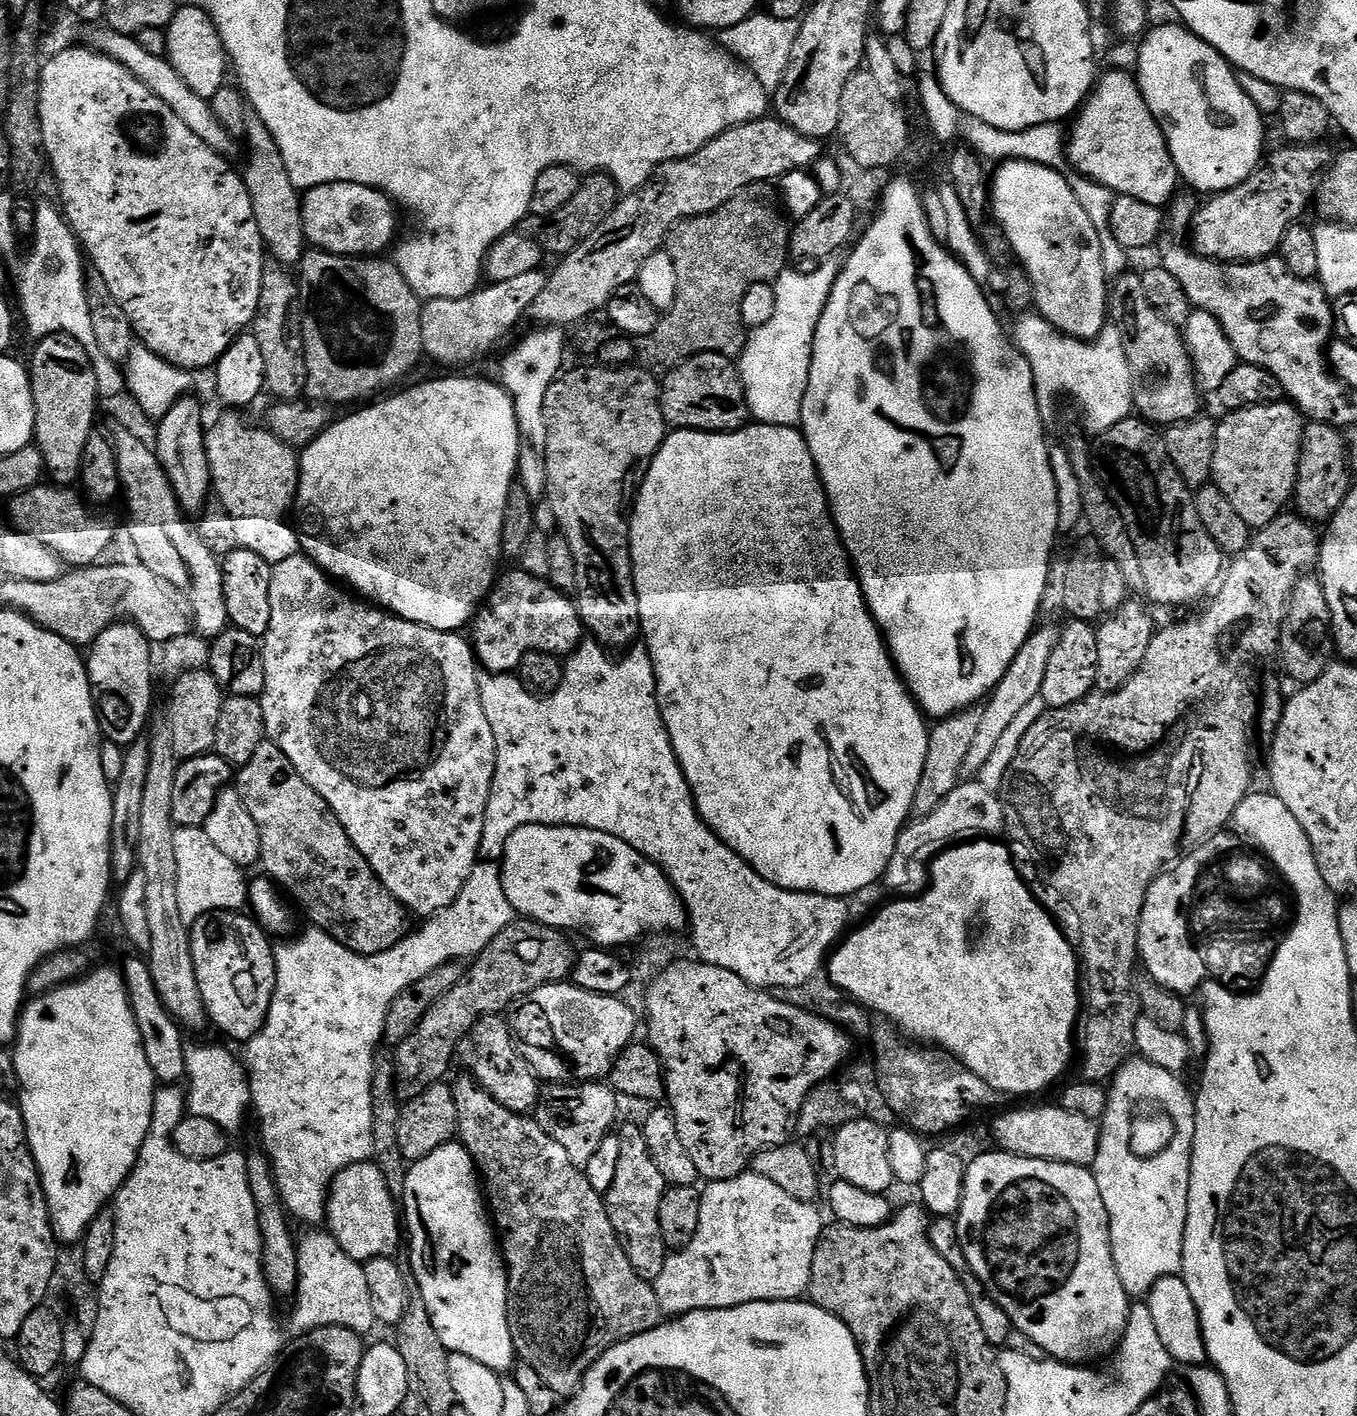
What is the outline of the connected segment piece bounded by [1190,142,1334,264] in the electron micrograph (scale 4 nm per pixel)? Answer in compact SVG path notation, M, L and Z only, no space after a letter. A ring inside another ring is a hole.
M1327 143L1302 144L1299 146L1283 146L1276 153L1269 155L1261 163L1246 182L1237 188L1213 195L1209 204L1201 203L1192 218L1190 229L1190 248L1197 256L1204 256L1207 260L1221 262L1235 262L1237 264L1251 264L1253 260L1267 260L1275 257L1280 251L1280 243L1286 238L1286 230L1301 219L1307 210L1318 187L1318 181L1323 177L1326 169L1334 159L1334 152L1327 148Z

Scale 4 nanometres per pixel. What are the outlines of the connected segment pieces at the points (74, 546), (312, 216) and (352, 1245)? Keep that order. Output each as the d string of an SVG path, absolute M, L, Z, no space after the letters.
M45 482L34 490L26 490L26 494L13 496L6 508L11 527L46 545L60 559L61 565L79 570L93 567L103 557L100 555L112 544L112 528L102 517L91 516L85 497L79 491L72 491L76 490Z
M334 182L323 184L317 188L307 189L300 201L302 206L302 226L304 227L305 241L313 249L322 252L333 252L335 256L363 256L372 258L383 248L391 249L396 236L397 205L384 192L374 190L370 186L362 186L354 182Z
M365 1162L346 1166L334 1178L334 1182L328 1188L328 1207L326 1209L326 1228L337 1240L342 1250L350 1258L359 1262L377 1260L383 1256L395 1257L400 1244L396 1241L396 1220L398 1224L398 1200L390 1190L386 1178L382 1178L382 1170L378 1170L375 1162Z

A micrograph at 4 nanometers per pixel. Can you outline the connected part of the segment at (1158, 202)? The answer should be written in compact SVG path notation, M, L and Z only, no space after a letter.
M1128 70L1105 73L1095 81L1088 99L1071 121L1072 132L1070 128L1066 140L1068 164L1086 179L1106 186L1116 196L1138 198L1138 202L1163 209L1177 195L1176 184L1181 183L1166 138L1154 114L1150 114L1146 98L1142 98L1135 75Z

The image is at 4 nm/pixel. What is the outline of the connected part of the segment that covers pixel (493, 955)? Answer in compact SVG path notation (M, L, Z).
M516 918L512 924L506 926L501 933L497 934L497 937L489 943L484 950L482 950L475 959L467 965L462 982L458 982L458 986L454 986L446 994L442 994L442 998L438 998L438 1002L434 1002L434 1006L430 1006L430 1010L426 1010L426 1014L422 1018L422 1022L418 1022L418 1026L414 1026L414 1034L410 1034L410 1038L406 1038L406 1042L395 1045L394 1052L394 1067L396 1069L396 1099L401 1102L407 1102L418 1098L418 1094L422 1094L426 1090L430 1090L430 1086L441 1083L445 1079L444 1075L448 1072L448 1067L451 1066L452 1060L454 1064L454 1057L457 1055L462 1038L466 1038L466 1034L474 1025L484 1016L495 1016L503 1013L505 1010L511 1009L512 1003L518 998L522 998L526 994L530 994L534 990L538 990L542 986L547 984L562 984L565 983L571 977L572 968L576 965L576 958L578 955L577 949L572 949L572 944L567 940L565 933L559 928L551 928L545 924L540 924L536 920L530 920L527 918Z

